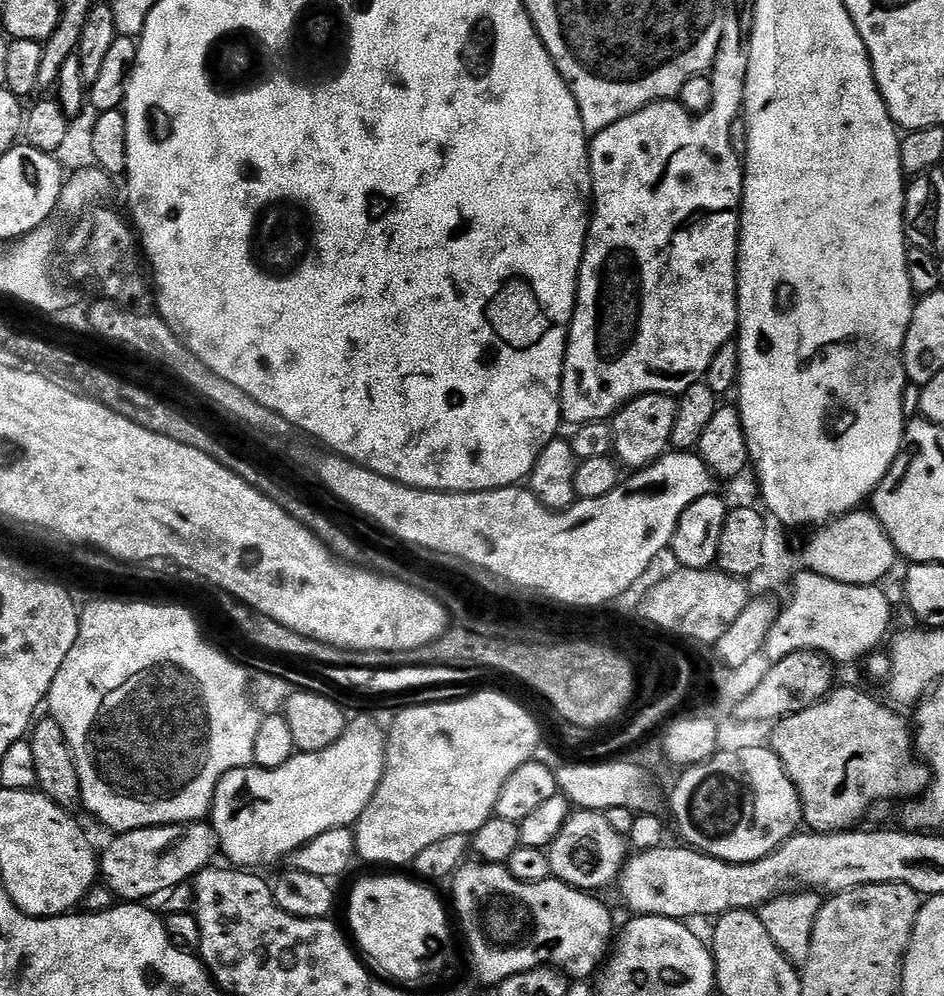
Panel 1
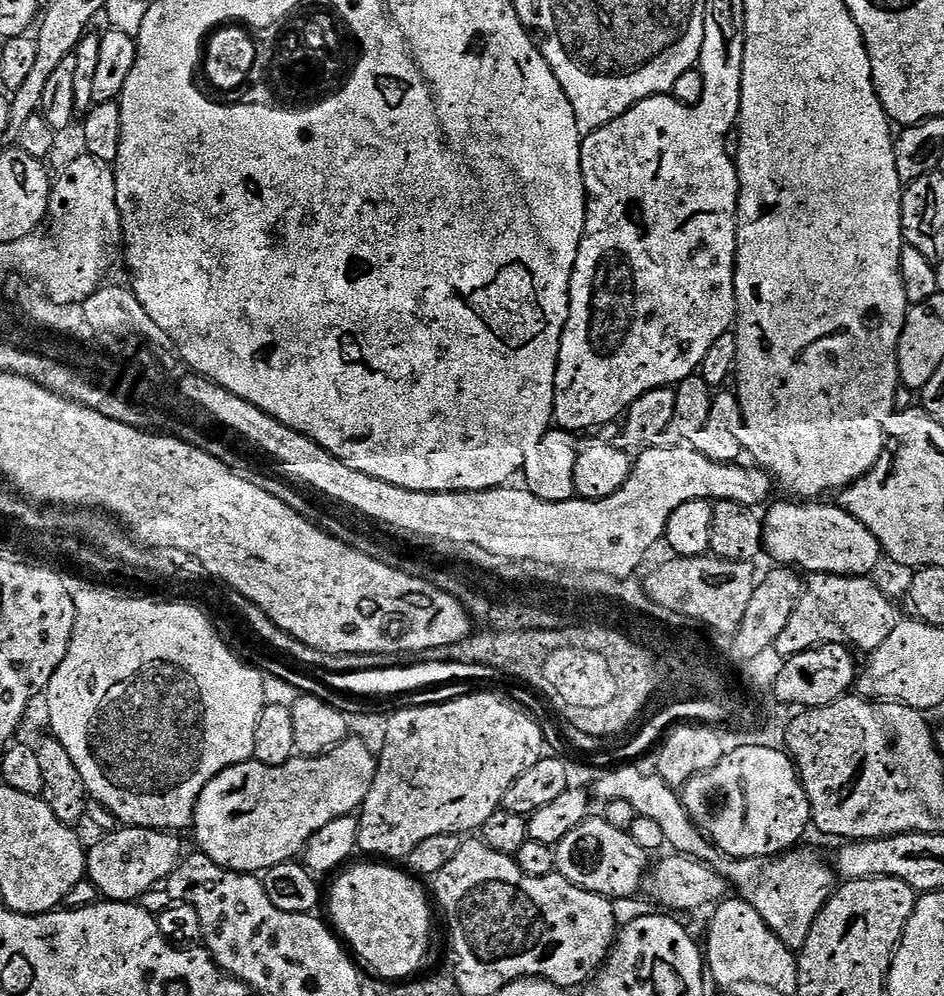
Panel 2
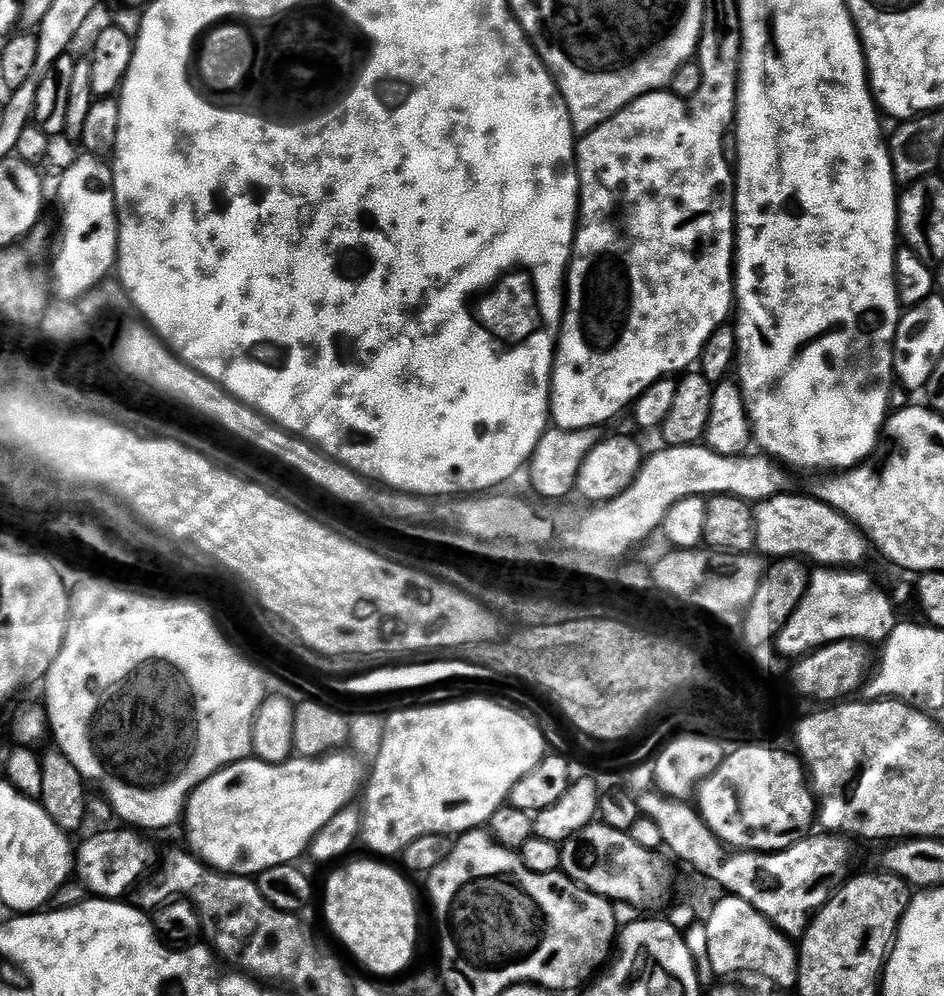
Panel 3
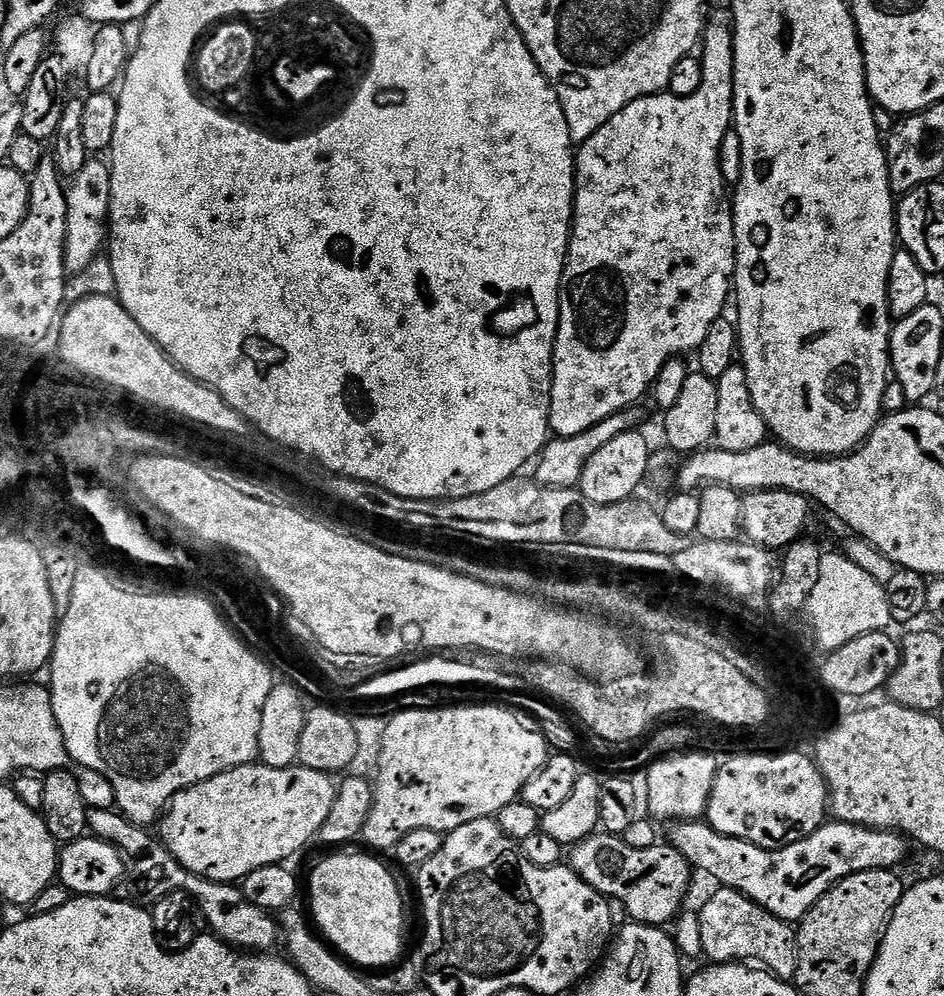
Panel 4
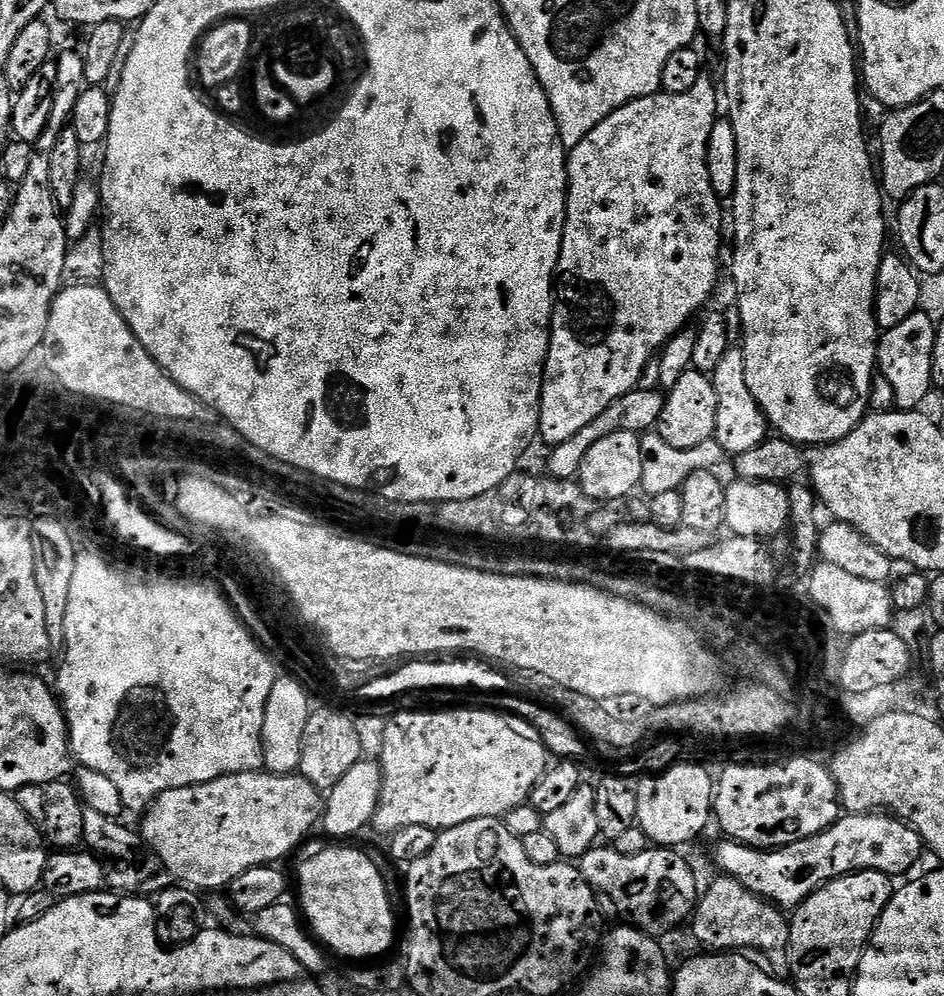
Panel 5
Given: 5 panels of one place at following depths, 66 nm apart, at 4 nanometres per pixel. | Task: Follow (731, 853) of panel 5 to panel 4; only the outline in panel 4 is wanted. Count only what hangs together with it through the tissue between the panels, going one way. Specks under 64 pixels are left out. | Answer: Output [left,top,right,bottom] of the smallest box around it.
[670,820,909,922]

